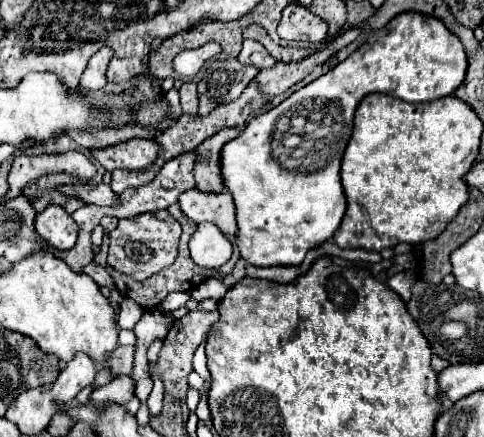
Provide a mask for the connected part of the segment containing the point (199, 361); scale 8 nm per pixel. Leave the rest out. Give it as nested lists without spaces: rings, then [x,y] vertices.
[[[206,340],[200,344],[193,357],[194,371],[197,372],[204,381],[202,388],[199,390],[200,395],[202,395],[202,392],[206,392],[206,390],[208,390],[208,384],[206,384],[206,382],[208,382],[208,378],[210,378],[210,373],[207,368],[205,346]]]

